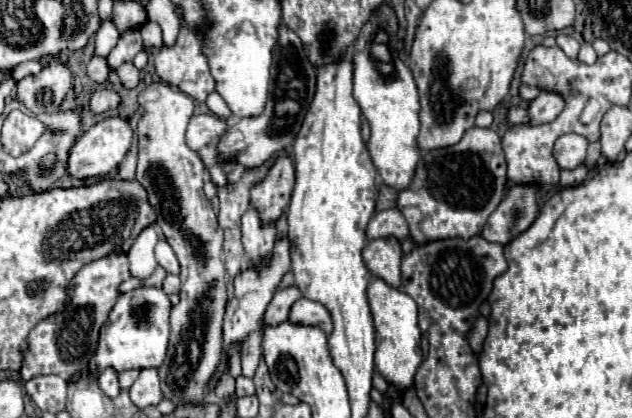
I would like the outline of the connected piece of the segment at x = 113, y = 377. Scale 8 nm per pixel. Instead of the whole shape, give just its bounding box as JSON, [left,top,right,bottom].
[99,367,121,397]

